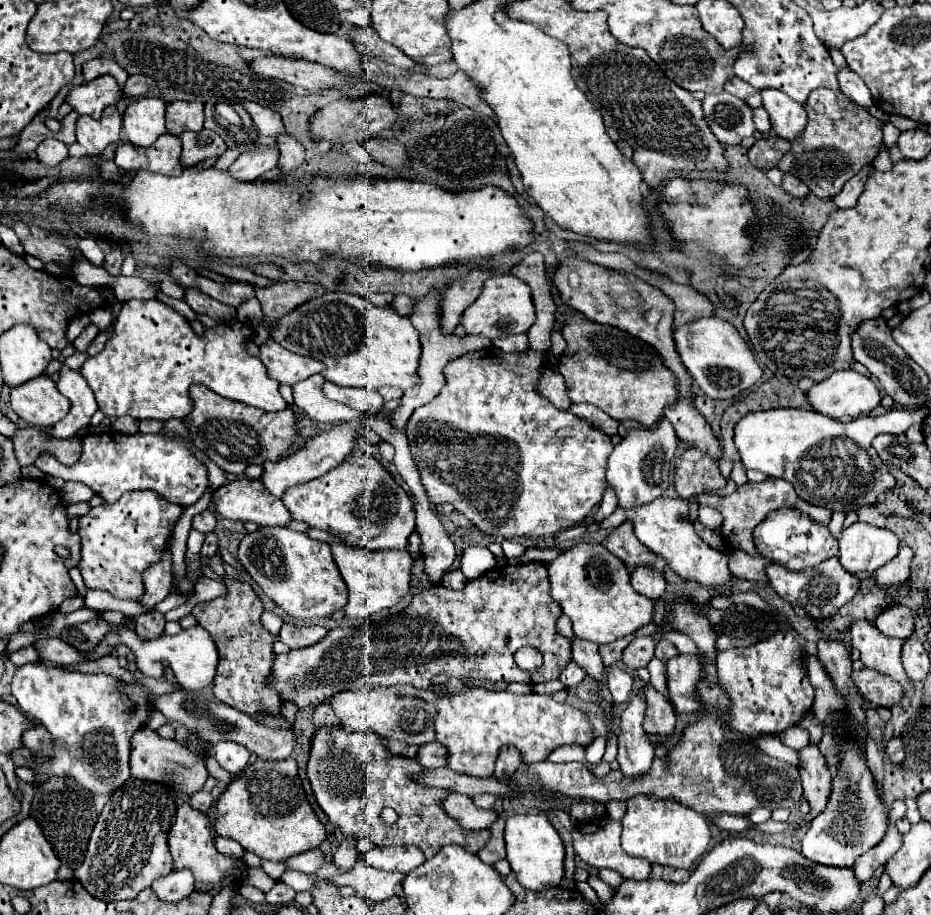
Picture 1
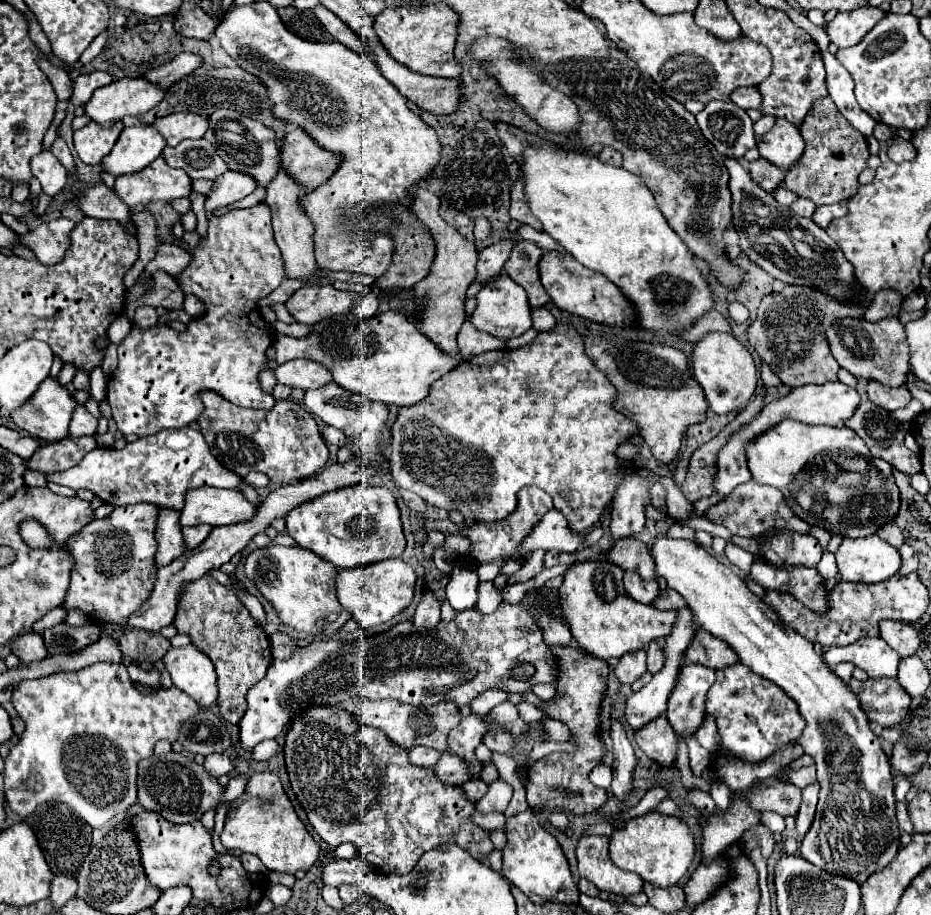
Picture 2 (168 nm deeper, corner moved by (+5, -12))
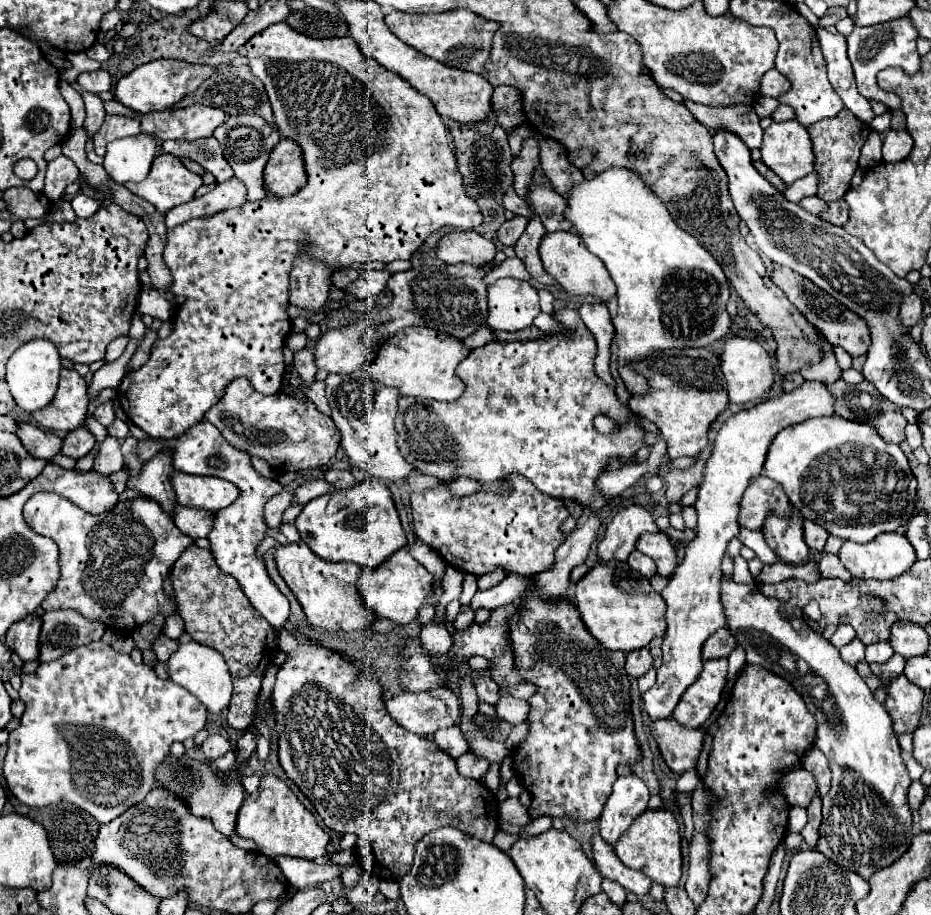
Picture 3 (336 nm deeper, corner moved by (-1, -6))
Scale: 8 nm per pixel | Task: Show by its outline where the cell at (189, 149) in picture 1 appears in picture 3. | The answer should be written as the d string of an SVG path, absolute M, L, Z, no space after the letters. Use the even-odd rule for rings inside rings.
M215 136L209 138L199 138L197 142L187 142L187 140L167 140L163 142L163 152L175 156L175 158L189 158L197 164L201 164L207 172L211 172L217 182L225 182L233 178L233 170L223 158L221 146Z

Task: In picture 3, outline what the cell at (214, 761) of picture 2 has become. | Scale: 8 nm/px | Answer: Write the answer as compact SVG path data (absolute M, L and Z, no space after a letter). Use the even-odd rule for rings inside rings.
M213 734L213 736L209 736L209 738L203 742L201 750L203 750L203 754L207 756L207 760L211 760L211 762L213 762L213 760L221 758L223 754L227 754L227 752L231 750L231 744L229 744L223 736Z

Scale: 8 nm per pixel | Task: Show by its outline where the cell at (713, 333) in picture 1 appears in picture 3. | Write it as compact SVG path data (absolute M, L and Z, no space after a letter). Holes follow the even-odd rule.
M729 336L725 342L725 348L719 354L719 366L727 380L727 396L731 404L745 404L753 400L761 400L763 394L773 384L773 358L765 350L761 342L755 338L741 338L741 336Z

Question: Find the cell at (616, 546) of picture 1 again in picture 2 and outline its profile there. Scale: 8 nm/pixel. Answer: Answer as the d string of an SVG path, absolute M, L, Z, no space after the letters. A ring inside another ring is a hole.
M637 538L619 540L611 548L607 560L617 564L623 570L637 572L643 580L655 578L655 562L653 562L653 556L649 554L649 546Z

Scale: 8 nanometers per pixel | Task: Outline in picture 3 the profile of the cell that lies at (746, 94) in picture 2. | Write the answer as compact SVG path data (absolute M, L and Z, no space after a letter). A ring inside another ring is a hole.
M777 68L769 70L763 74L761 78L761 86L759 86L759 94L761 96L771 96L771 98L779 98L783 92L787 92L791 84L787 84L787 78L783 74L779 74Z

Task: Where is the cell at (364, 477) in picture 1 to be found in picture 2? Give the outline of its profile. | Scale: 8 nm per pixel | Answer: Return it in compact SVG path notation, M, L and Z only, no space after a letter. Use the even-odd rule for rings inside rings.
M357 484L343 490L333 490L291 510L285 520L287 534L301 548L315 552L339 570L351 570L387 558L397 558L405 550L399 508L387 488Z

